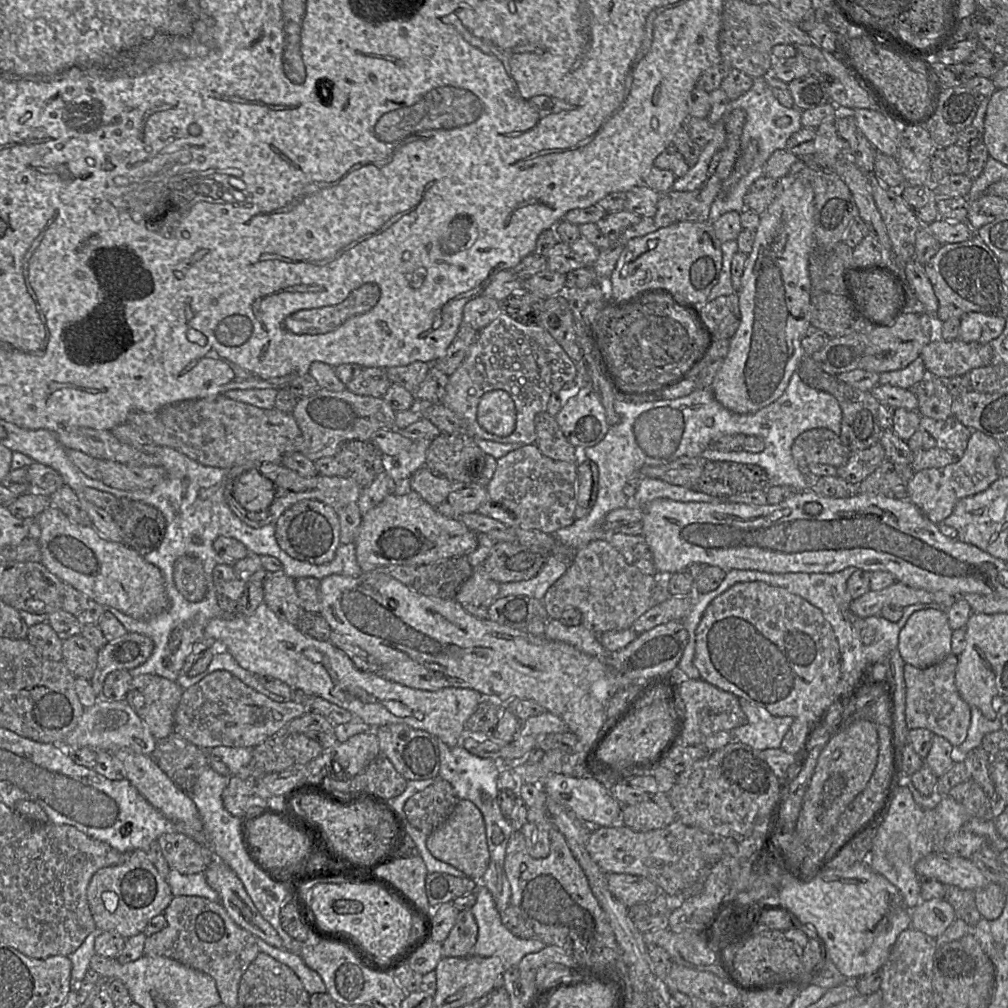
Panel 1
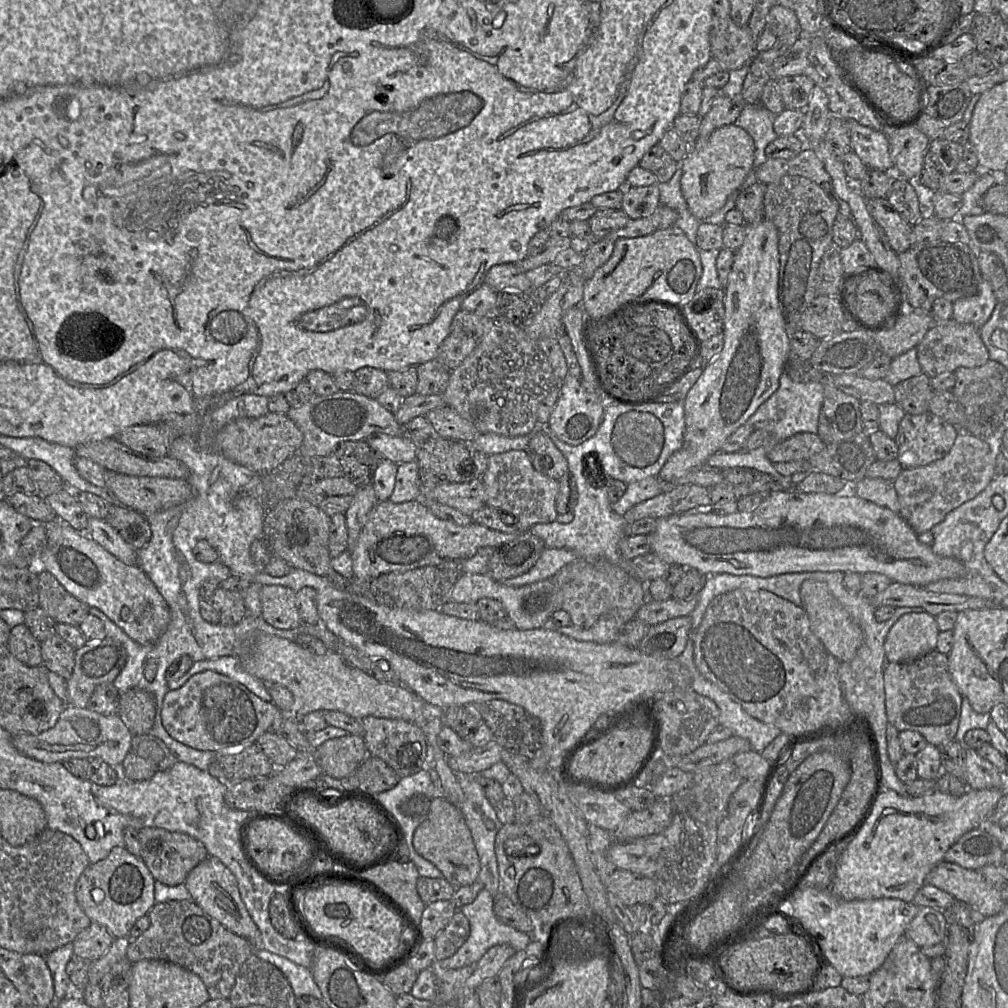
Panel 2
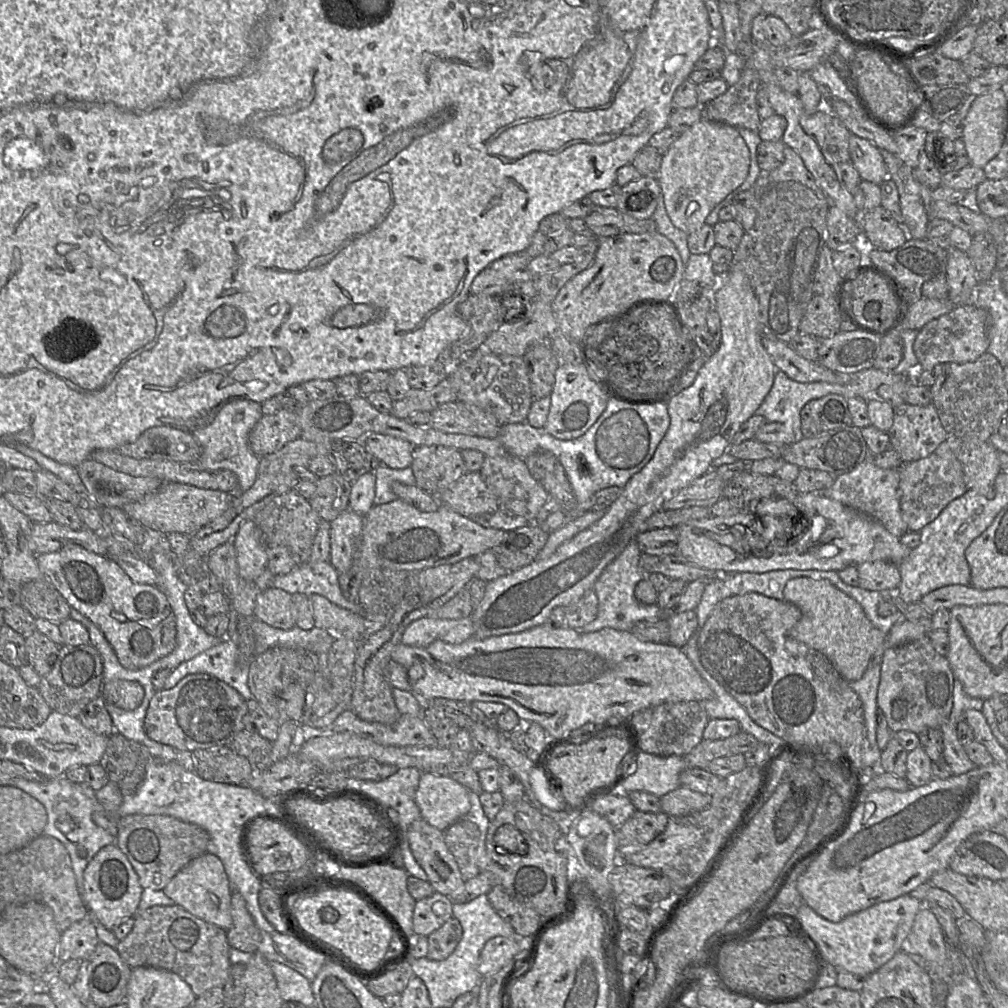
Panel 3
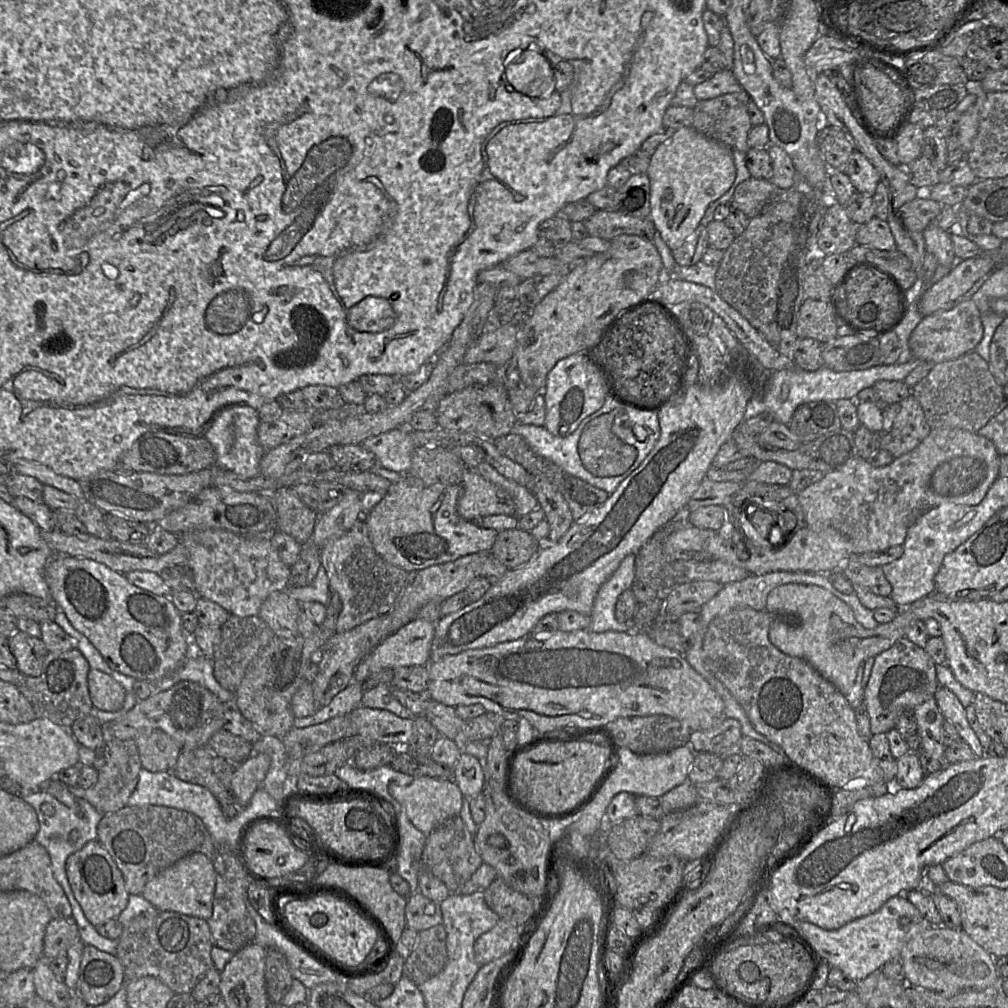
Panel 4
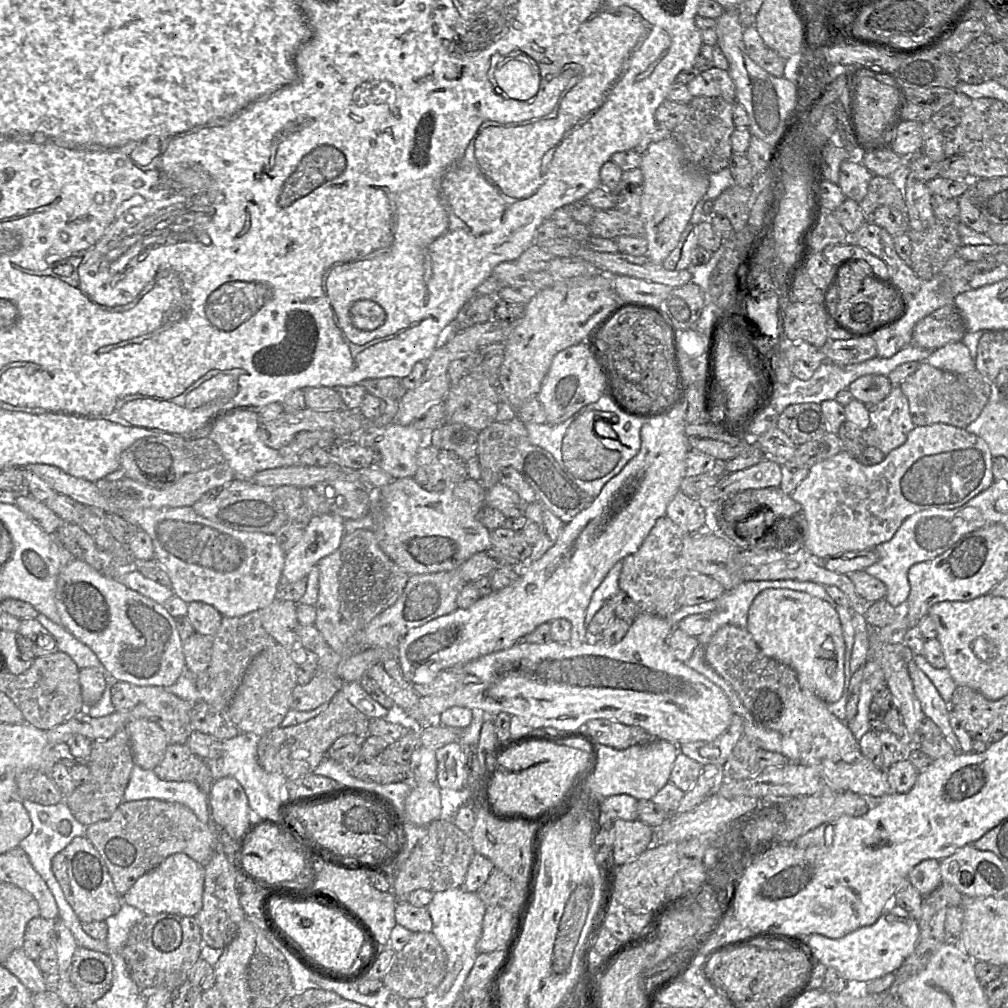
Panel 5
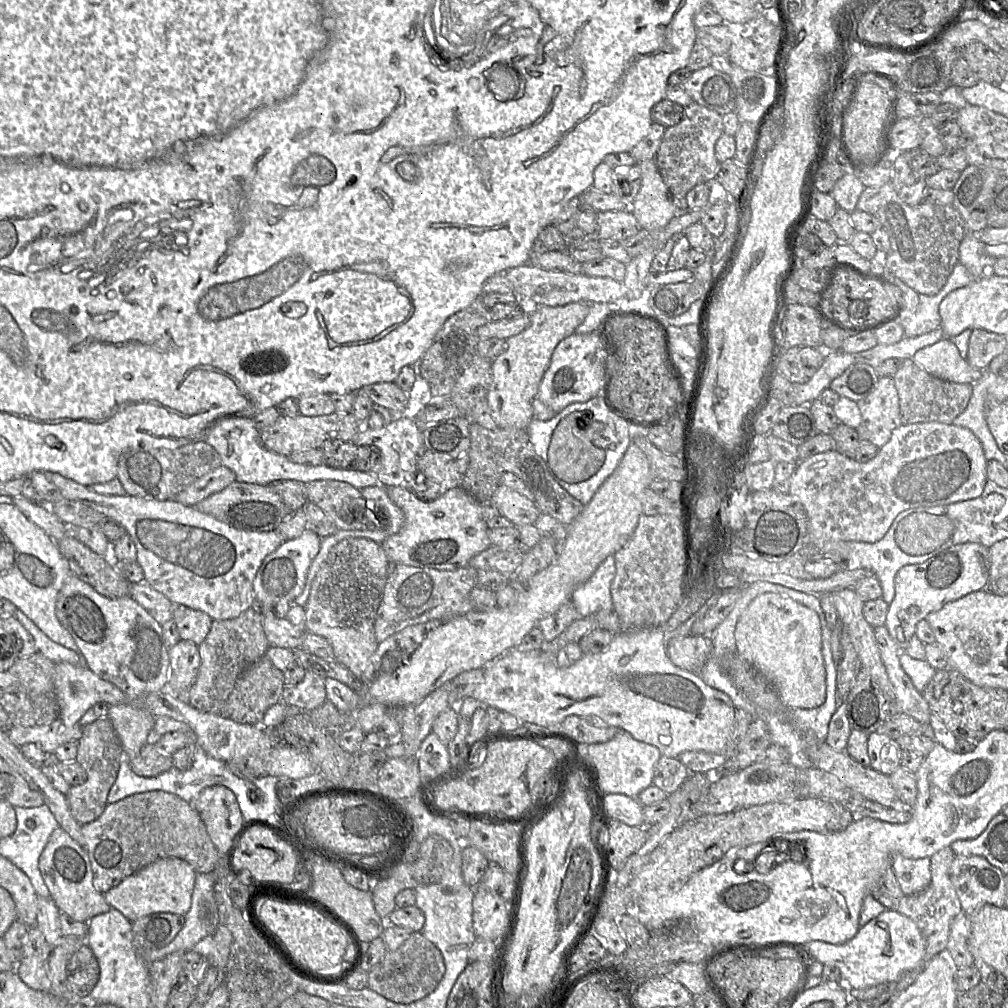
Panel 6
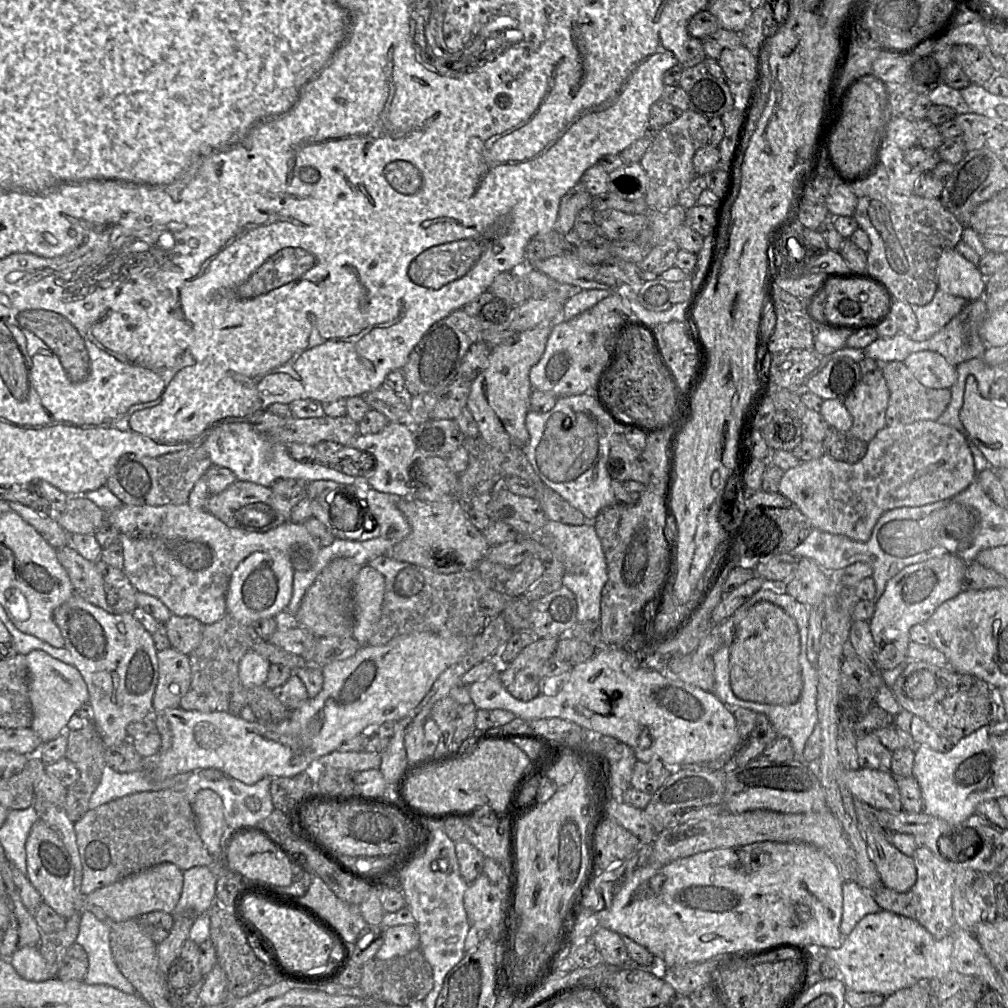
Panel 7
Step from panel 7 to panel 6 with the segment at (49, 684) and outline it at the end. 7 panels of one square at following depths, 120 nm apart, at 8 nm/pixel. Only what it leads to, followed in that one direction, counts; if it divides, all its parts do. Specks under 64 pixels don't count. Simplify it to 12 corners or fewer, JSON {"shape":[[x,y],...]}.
{"shape":[[54,663],[59,719],[73,726],[98,703],[128,703],[88,668]]}

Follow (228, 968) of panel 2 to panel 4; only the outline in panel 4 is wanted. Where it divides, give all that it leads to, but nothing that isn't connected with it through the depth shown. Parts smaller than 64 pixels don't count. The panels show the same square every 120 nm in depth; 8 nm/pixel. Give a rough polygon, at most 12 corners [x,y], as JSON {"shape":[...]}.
{"shape":[[151,908],[124,926],[126,980],[190,994],[215,969],[206,920]]}

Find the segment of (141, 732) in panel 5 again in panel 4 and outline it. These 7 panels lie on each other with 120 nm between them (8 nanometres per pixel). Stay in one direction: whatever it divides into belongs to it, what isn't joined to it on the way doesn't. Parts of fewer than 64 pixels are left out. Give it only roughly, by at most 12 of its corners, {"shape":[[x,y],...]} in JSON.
{"shape":[[159,729],[135,741],[142,768],[171,770],[182,751]]}

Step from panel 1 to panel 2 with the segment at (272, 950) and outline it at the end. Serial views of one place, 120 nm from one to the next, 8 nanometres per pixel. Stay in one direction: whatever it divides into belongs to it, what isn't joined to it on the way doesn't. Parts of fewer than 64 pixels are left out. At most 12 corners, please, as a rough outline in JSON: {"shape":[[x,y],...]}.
{"shape":[[265,949],[259,959],[284,974],[296,998],[322,993],[309,968]]}

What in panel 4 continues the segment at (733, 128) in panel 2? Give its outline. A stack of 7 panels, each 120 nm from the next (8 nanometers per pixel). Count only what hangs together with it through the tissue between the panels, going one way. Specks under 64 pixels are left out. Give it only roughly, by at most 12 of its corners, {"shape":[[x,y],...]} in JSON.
{"shape":[[690,126],[651,155],[650,216],[677,250],[734,184],[730,147]]}

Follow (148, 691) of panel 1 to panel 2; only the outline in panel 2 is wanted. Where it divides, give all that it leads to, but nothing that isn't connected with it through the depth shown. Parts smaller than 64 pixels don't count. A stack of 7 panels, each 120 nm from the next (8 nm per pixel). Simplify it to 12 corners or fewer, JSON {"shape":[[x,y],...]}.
{"shape":[[140,688],[122,694],[118,715],[133,735],[150,734],[155,697]]}

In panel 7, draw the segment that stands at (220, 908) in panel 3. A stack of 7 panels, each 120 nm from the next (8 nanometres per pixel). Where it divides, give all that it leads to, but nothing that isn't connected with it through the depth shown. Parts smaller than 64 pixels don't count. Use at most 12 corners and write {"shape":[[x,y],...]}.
{"shape":[[162,863],[97,889],[109,922],[172,913],[183,871]]}

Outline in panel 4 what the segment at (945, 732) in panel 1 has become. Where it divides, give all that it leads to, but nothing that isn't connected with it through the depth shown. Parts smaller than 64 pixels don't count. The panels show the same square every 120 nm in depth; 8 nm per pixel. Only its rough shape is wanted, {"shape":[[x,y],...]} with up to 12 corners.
{"shape":[[905,637],[874,657],[864,689],[873,735],[933,699],[936,666]]}

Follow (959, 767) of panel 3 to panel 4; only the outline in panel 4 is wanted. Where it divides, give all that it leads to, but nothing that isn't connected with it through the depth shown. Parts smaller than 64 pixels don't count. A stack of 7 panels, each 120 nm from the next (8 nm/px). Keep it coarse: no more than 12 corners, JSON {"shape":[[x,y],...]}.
{"shape":[[934,699],[912,710],[920,749],[942,764],[945,721]]}

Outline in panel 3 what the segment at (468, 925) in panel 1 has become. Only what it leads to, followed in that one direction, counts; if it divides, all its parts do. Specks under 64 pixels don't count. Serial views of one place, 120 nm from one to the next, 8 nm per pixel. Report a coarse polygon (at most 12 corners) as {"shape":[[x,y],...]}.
{"shape":[[450,918],[427,937],[426,958],[445,960],[461,937],[460,922]]}

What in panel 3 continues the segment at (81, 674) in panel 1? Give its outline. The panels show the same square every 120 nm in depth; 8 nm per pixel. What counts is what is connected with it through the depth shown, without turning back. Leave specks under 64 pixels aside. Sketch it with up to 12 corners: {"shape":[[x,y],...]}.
{"shape":[[39,631],[25,638],[28,665],[47,675],[60,646]]}

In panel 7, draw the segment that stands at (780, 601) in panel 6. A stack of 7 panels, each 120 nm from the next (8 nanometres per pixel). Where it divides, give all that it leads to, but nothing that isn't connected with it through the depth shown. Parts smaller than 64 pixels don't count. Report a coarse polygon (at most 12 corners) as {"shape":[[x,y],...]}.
{"shape":[[759,602],[736,630],[736,697],[795,704],[796,621]]}

